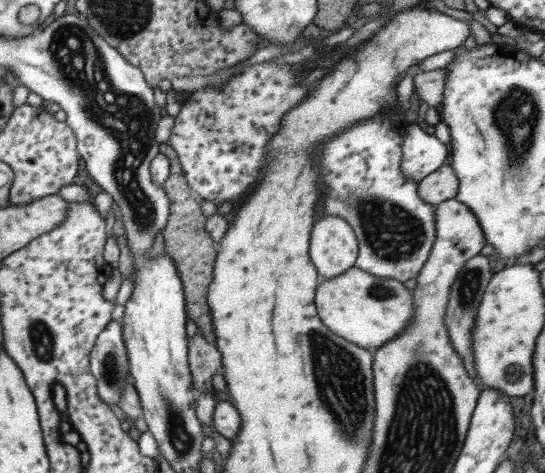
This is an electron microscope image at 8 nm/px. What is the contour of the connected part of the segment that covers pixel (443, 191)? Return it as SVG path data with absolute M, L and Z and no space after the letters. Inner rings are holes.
M445 163L435 169L435 172L429 173L419 182L419 199L435 207L443 201L451 200L455 197L459 185L457 176L453 174L449 163Z

